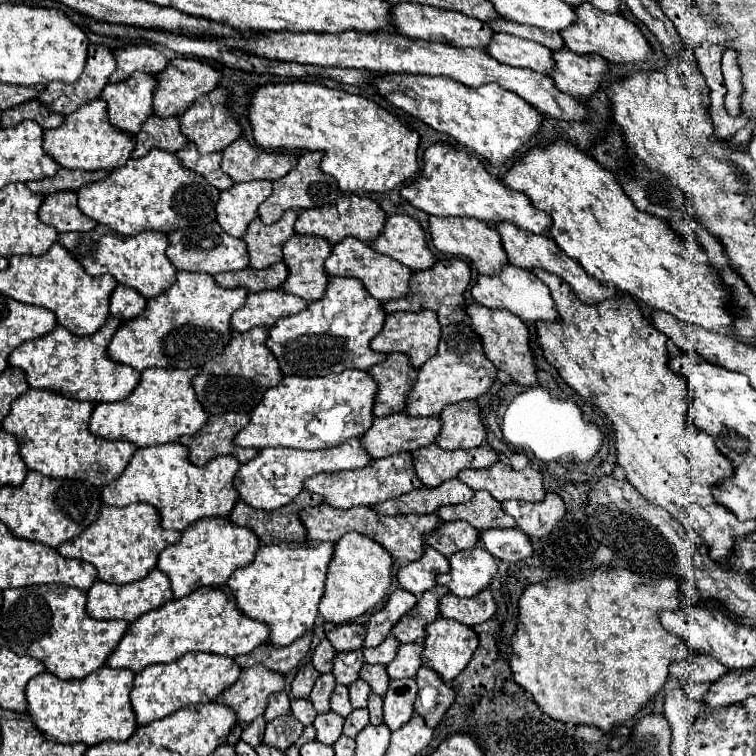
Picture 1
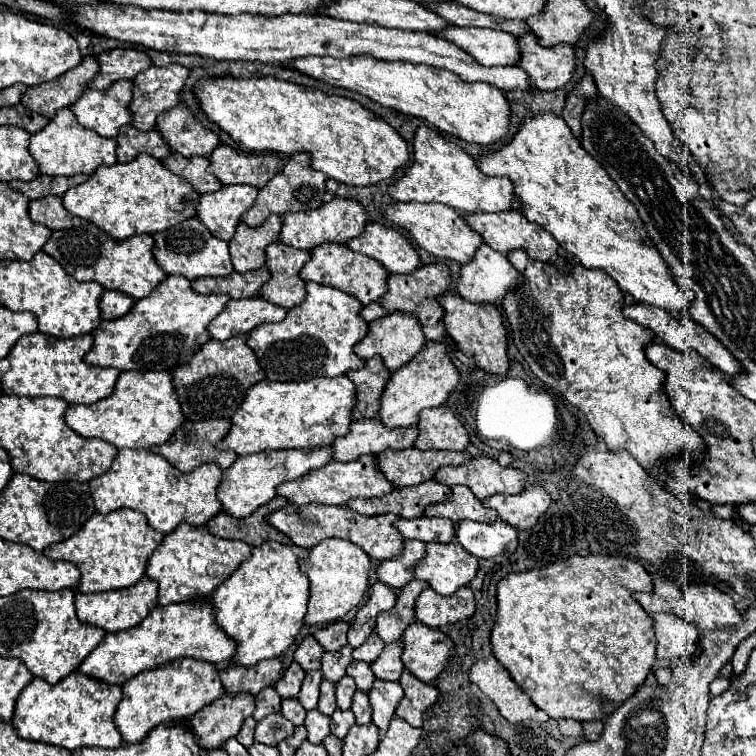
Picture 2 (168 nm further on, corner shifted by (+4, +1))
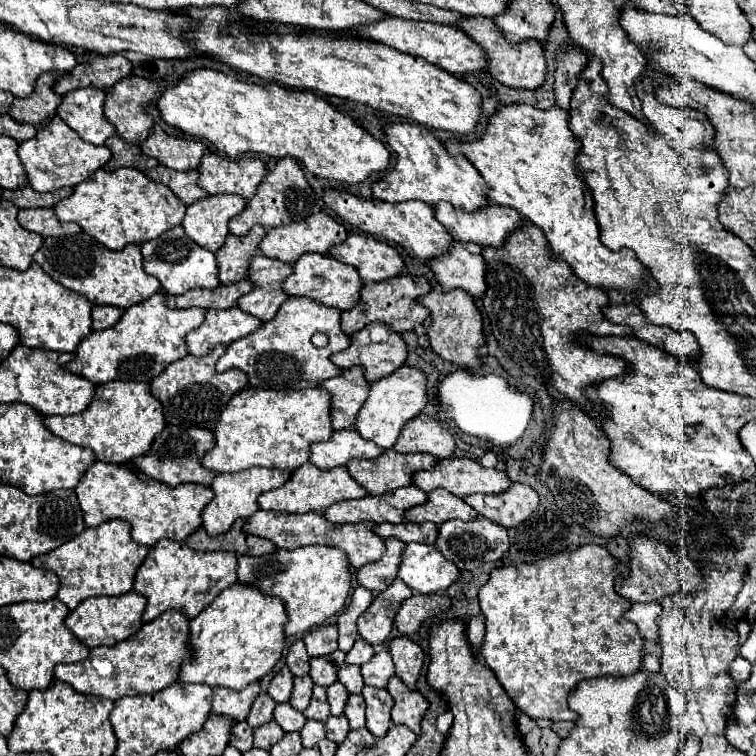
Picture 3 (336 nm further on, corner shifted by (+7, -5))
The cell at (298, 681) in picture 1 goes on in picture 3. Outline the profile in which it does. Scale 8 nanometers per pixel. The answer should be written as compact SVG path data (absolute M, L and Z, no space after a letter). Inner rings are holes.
M284 666L270 682L270 688L268 688L268 694L276 700L276 702L288 702L290 696L292 696L292 672Z

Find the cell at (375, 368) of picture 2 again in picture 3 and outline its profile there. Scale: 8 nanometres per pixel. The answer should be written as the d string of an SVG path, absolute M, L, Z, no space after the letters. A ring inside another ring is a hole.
M348 368L340 376L328 378L320 386L326 388L332 396L332 428L352 428L356 422L356 414L364 406L370 390L368 380L364 378L364 368Z

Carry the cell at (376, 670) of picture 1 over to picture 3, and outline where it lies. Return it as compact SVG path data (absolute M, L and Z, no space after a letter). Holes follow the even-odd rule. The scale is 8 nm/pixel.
M344 664L344 666L338 670L338 680L346 686L346 690L348 690L350 694L362 694L364 680L362 680L362 674L360 674L360 668L358 668L358 666Z

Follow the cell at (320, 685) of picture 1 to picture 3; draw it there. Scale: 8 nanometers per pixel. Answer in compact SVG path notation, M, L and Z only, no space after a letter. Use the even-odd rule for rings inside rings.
M302 676L302 678L294 678L294 690L292 690L292 698L290 698L290 704L304 712L310 704L310 696L312 696L312 678L310 676Z

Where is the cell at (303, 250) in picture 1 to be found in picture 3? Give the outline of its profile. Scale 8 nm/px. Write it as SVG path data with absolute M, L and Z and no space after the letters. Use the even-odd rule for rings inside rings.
M256 254L250 260L248 278L254 282L254 290L240 298L238 308L254 314L262 322L268 322L276 316L278 308L288 300L284 294L284 280L292 274L292 264L278 262L264 254Z

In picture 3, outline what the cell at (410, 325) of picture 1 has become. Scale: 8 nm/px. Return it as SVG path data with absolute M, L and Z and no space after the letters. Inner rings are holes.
M372 322L368 324L364 330L356 332L352 336L352 344L350 348L336 352L330 356L330 360L340 366L340 368L350 368L350 366L364 366L366 368L366 380L368 382L376 382L380 378L390 376L394 370L398 370L400 366L404 366L408 356L408 344L404 342L404 338L400 334L396 334L394 330L388 330L388 326L384 326L384 322Z

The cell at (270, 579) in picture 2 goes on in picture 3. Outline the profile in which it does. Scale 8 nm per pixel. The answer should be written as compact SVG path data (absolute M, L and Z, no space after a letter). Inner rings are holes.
M236 582L194 620L190 620L190 646L194 650L194 658L184 662L180 682L242 690L250 682L260 680L282 656L286 620L284 602L280 602L280 598L264 598L260 590L252 590L250 586L240 586L240 582Z

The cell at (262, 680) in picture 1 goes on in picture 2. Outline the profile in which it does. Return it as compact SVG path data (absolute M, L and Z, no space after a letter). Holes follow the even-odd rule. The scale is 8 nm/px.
M221 696L211 702L207 708L199 710L191 720L191 734L199 740L199 746L213 750L223 746L229 738L235 738L241 730L241 724L255 710L253 696Z

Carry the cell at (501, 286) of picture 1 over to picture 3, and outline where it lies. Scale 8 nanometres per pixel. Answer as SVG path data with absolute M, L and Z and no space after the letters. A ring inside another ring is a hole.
M454 242L452 248L434 260L428 260L426 264L432 268L436 280L448 290L462 288L474 298L484 296L484 272L486 272L486 262L482 256L482 246L476 244L466 244L466 242Z

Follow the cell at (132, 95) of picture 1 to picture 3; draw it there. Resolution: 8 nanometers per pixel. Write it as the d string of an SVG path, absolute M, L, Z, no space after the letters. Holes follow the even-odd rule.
M80 88L64 94L58 106L58 116L74 130L78 136L90 144L104 144L116 134L116 128L104 120L104 90Z

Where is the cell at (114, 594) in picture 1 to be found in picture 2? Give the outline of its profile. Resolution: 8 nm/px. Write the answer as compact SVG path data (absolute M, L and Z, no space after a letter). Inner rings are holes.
M143 576L135 586L123 590L109 590L109 592L95 592L95 594L75 594L77 618L83 624L103 628L105 632L121 632L137 626L155 606L157 606L157 584Z

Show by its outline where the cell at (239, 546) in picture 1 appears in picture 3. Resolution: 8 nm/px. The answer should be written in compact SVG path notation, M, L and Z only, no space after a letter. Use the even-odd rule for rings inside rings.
M160 540L150 546L144 564L138 568L134 590L148 598L144 622L158 618L166 610L180 610L194 618L198 616L222 590L236 582L238 556L232 550L224 552L196 552L188 544Z

